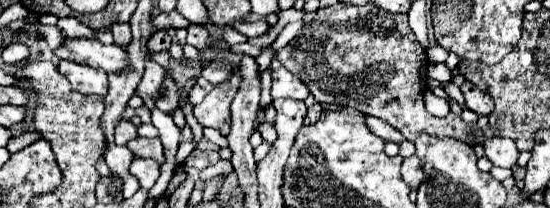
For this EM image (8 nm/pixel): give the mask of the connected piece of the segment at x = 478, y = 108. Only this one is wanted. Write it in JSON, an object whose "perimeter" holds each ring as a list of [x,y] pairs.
{"perimeter":[[[464,81],[460,85],[462,93],[464,93],[464,105],[474,111],[476,115],[492,115],[492,109],[494,109],[494,101],[488,93],[480,91],[476,85],[472,85],[470,81]]]}

